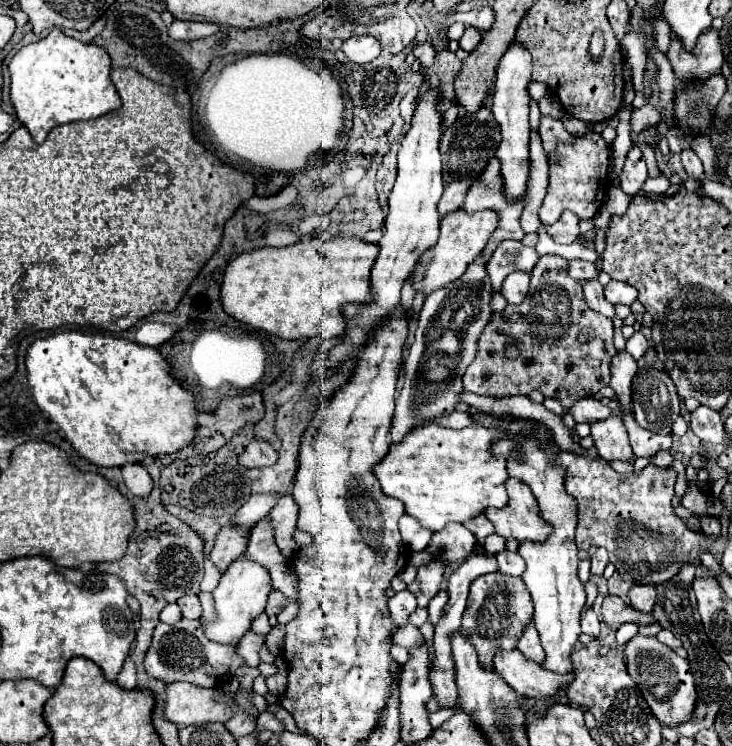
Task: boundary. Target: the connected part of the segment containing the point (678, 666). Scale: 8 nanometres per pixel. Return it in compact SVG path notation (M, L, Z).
M637 634L627 644L623 644L623 660L627 664L629 676L633 678L643 698L647 700L651 712L663 726L675 728L681 722L685 722L687 716L691 716L695 708L697 692L695 692L689 662L685 658L677 656L671 648L661 644L657 638L645 638Z

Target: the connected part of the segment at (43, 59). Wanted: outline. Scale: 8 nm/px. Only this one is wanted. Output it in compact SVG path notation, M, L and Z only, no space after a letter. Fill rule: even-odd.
M51 30L43 40L23 46L9 62L9 98L17 120L31 132L35 142L43 142L49 130L63 122L91 120L121 106L119 94L109 80L111 60L95 44L83 44Z

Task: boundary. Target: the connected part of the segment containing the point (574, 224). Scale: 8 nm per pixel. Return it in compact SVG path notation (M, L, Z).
M565 212L561 220L547 226L547 234L559 244L573 244L579 238L579 218L571 212Z

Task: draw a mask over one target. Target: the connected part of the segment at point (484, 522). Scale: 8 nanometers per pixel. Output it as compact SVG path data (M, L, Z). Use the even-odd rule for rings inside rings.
M483 514L473 516L473 518L465 520L465 522L463 522L463 526L465 526L465 528L469 528L469 530L475 534L475 538L477 538L479 542L483 542L483 538L485 538L487 534L495 532L495 530L491 528L491 522L489 522L489 520L487 520Z

